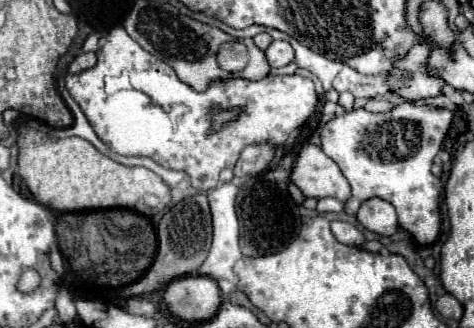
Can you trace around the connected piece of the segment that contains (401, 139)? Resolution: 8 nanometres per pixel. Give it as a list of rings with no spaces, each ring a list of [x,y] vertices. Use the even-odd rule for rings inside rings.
[[[403,101],[387,113],[353,109],[331,119],[321,131],[321,147],[339,165],[351,185],[345,213],[355,217],[367,199],[379,197],[395,207],[401,229],[411,233],[419,245],[431,245],[439,235],[439,195],[443,189],[441,181],[431,173],[431,165],[451,119],[451,111],[423,101]]]

